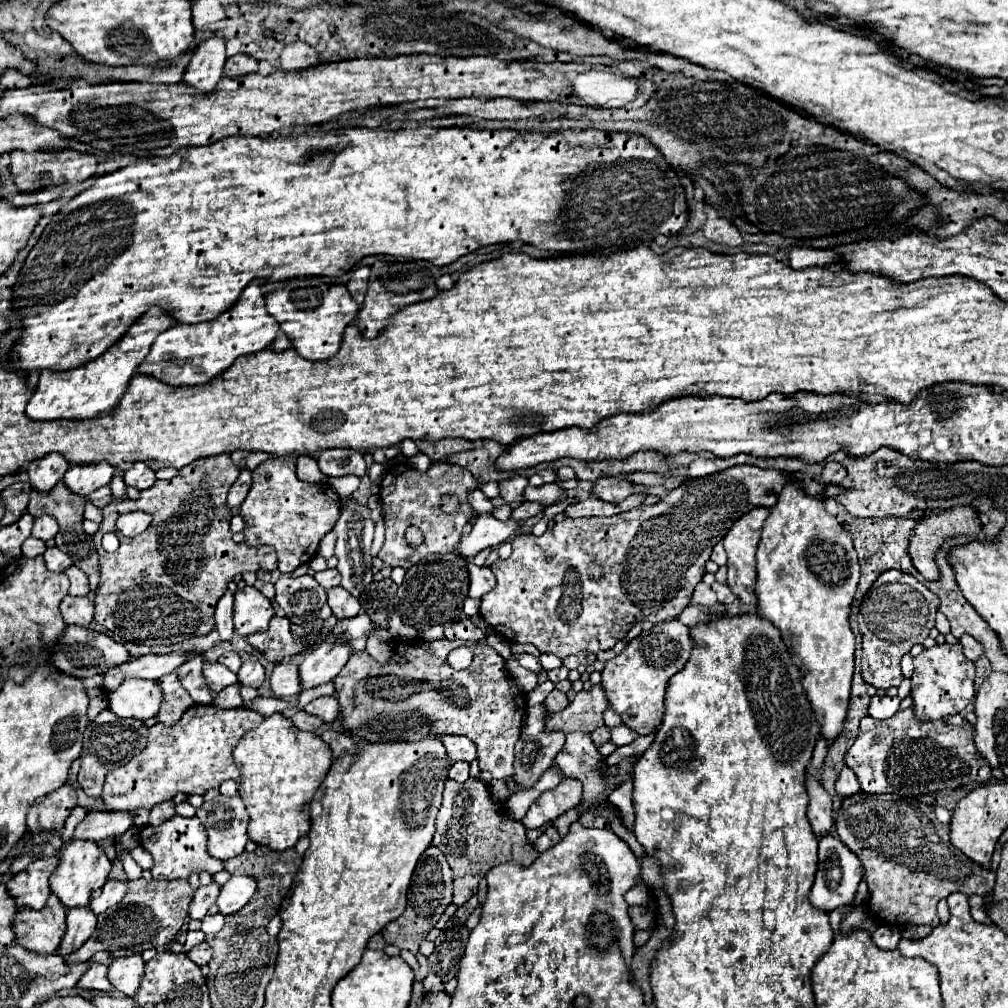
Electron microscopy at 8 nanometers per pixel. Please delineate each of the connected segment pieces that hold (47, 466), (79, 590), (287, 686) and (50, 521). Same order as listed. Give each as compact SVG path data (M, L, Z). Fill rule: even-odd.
M48 454L44 458L32 460L28 464L28 476L30 476L30 484L40 490L52 490L56 486L56 482L62 480L64 472L70 468L70 462L62 456L62 454Z
M70 566L64 574L70 578L70 590L68 590L70 596L86 596L90 592L90 588L88 588L88 576L80 568Z
M288 662L288 664L276 664L272 676L270 676L270 686L274 696L278 698L288 698L300 694L300 676L298 676L298 666Z
M40 516L40 518L36 518L34 528L32 528L32 536L34 538L40 538L40 540L46 542L46 540L54 538L56 532L58 532L56 518L52 518L52 516Z

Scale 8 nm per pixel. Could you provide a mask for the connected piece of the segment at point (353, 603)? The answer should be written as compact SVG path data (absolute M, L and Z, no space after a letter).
M342 586L328 590L328 606L332 608L336 618L352 618L360 612L360 602Z

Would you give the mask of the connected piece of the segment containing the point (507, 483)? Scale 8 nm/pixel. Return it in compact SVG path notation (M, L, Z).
M514 476L510 480L502 480L500 484L500 496L506 502L524 502L524 488L528 486L528 478Z

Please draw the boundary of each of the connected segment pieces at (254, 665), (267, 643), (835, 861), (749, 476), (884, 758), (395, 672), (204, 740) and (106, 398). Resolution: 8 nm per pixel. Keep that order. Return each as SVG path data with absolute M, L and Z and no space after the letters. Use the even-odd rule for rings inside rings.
M246 660L242 664L242 668L238 670L238 678L240 678L242 686L260 688L260 684L264 682L264 676L266 676L264 666L260 662L252 662L252 660Z
M274 616L270 620L268 630L250 634L248 642L254 648L258 648L268 662L280 662L282 658L294 656L304 648L304 644L290 634L288 618L280 618L280 616Z
M828 832L828 834L818 836L818 872L816 872L814 886L810 890L810 902L816 908L820 908L824 912L830 912L830 910L834 910L838 906L850 904L862 876L864 876L862 862L858 860L858 856L854 852L850 852L842 844L842 840L836 834Z
M732 466L732 468L726 468L726 470L720 470L720 472L714 472L710 476L704 476L704 478L690 478L686 480L684 484L680 484L678 488L674 488L668 496L664 496L662 500L658 500L656 504L652 506L638 506L638 508L632 508L628 512L622 512L622 514L616 514L616 516L592 516L592 518L566 518L562 522L556 522L556 526L552 528L552 532L546 532L542 536L534 536L534 534L528 534L524 532L524 536L514 536L512 538L512 554L510 558L506 560L496 560L492 564L492 572L496 576L496 588L490 590L488 594L482 596L482 606L480 606L480 616L486 620L486 624L490 624L500 636L504 636L508 642L520 642L520 644L534 644L540 652L552 652L556 654L558 658L566 658L570 654L578 654L578 652L598 652L598 650L610 650L614 648L616 640L620 638L626 638L628 630L636 624L636 622L652 622L652 624L658 624L662 620L668 620L668 618L676 618L680 616L680 612L688 606L690 602L690 596L696 588L696 584L702 580L704 576L704 564L708 562L710 558L710 552L714 548L714 544L718 544L728 528L734 524L736 518L740 518L744 512L748 512L748 508L756 508L756 506L766 506L766 508L772 508L776 502L778 502L778 494L782 492L782 488L786 484L798 484L808 496L822 496L824 490L826 490L826 484L822 482L816 482L816 480L810 480L810 482L802 482L802 480L796 480L796 478L790 478L788 474L780 472L780 470L774 470L774 468L758 468L758 466ZM592 564L598 564L602 568L602 576L596 580L594 576L590 576L590 566ZM578 574L580 574L580 592L582 592L582 600L580 600L580 608L578 608Z
M912 708L898 710L888 720L874 720L872 716L864 716L860 720L858 738L846 752L844 762L856 772L862 792L868 792L868 794L890 792L890 794L898 794L898 796L916 798L926 804L934 804L936 794L940 794L940 792L954 790L968 782L986 782L992 776L992 768L990 768L988 760L984 760L984 756L980 756L980 752L976 752L974 734L976 734L974 726L960 714L944 716L936 722L916 720L916 716L912 716Z
M408 640L398 642L398 652L392 656L392 660L384 666L380 666L376 660L370 658L370 654L356 652L350 656L350 664L342 668L342 672L334 678L336 684L336 698L340 702L340 714L342 714L342 726L346 732L368 740L420 740L424 736L444 736L444 734L464 734L478 746L478 764L480 770L486 770L492 774L492 778L510 780L514 776L514 744L520 736L520 724L522 716L526 712L526 694L516 686L514 678L504 672L504 658L496 654L486 644L470 644L474 648L474 660L466 670L454 670L448 666L446 656L450 650L466 646L464 640Z
M194 704L184 712L184 716L174 724L166 726L158 722L156 726L150 728L148 734L148 744L146 748L134 756L126 766L120 766L112 772L108 772L104 790L102 790L102 802L106 806L106 812L118 812L118 810L136 810L136 808L152 808L164 800L172 800L174 794L184 792L184 794L206 794L212 788L220 788L224 780L238 780L240 772L234 764L234 748L240 742L240 738L252 730L258 728L258 724L264 720L262 714L248 710L248 708L232 708L232 710L220 710L212 706L202 706Z
M150 308L128 328L128 332L114 346L110 346L96 360L90 360L80 368L72 368L70 372L42 372L36 392L26 406L26 416L30 420L82 420L108 414L122 400L132 374L144 362L154 338L160 332L168 330L172 324L174 320L164 310Z

